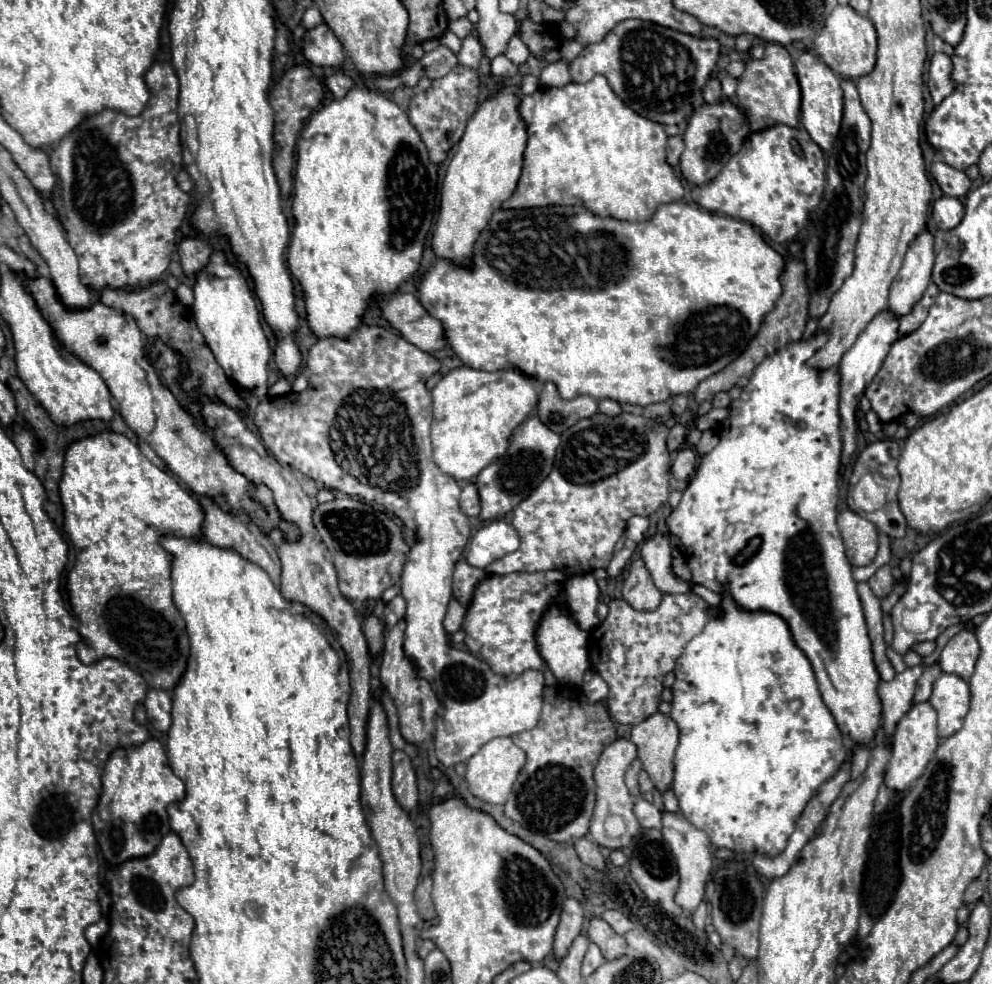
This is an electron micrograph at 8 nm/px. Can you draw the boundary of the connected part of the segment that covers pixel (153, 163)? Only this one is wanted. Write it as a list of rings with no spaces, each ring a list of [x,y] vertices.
[[[154,61],[146,71],[144,81],[150,91],[150,99],[140,115],[128,117],[122,111],[112,109],[88,115],[50,153],[50,165],[58,177],[54,191],[56,215],[66,231],[68,243],[78,255],[80,281],[92,291],[106,287],[136,287],[142,283],[158,281],[170,265],[170,257],[176,245],[176,229],[190,205],[190,195],[184,193],[174,179],[178,169],[182,169],[178,77],[170,63]]]

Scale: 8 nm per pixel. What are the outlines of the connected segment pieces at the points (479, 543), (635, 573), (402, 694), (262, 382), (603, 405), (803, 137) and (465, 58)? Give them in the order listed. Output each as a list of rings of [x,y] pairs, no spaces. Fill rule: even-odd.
[[[490,521],[472,537],[466,561],[472,567],[486,569],[492,561],[516,551],[518,545],[520,537],[512,525],[508,525],[506,521]]]
[[[642,559],[632,561],[628,569],[628,577],[622,585],[622,597],[634,609],[640,611],[654,611],[662,599],[662,593],[656,589],[646,565]]]
[[[400,621],[398,625],[390,627],[390,631],[386,635],[384,651],[382,651],[380,679],[382,679],[382,685],[388,689],[390,697],[394,699],[394,705],[398,709],[400,733],[402,733],[404,741],[408,741],[412,745],[422,745],[422,743],[430,741],[434,735],[434,717],[436,717],[436,709],[438,709],[438,699],[436,699],[430,683],[426,683],[426,679],[418,677],[416,667],[404,655],[404,649],[402,649],[404,627],[406,627],[406,623]]]
[[[214,253],[210,265],[196,277],[194,285],[194,319],[204,335],[206,345],[212,349],[218,365],[224,373],[242,389],[256,397],[268,395],[268,359],[270,347],[260,327],[260,313],[256,301],[246,285],[242,273],[226,263],[224,253]]]
[[[600,399],[598,401],[598,411],[604,415],[618,415],[620,413],[620,405],[612,399]]]
[[[774,125],[770,129],[750,133],[738,155],[726,163],[714,181],[692,189],[692,199],[712,213],[724,213],[758,227],[774,243],[784,243],[808,221],[808,215],[818,207],[824,193],[824,157],[822,149],[802,129]],[[798,139],[802,155],[792,151],[790,141]]]
[[[474,35],[464,37],[462,39],[462,49],[458,53],[458,61],[462,65],[466,65],[466,67],[476,69],[478,63],[480,63],[480,59],[482,59],[482,45],[480,45],[480,41]]]

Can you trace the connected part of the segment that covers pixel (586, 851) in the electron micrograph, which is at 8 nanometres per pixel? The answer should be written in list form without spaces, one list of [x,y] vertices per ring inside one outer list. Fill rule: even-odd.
[[[590,837],[578,839],[574,843],[574,849],[576,849],[582,863],[586,863],[590,867],[596,867],[596,869],[604,869],[604,857],[600,853],[600,845],[594,843]]]

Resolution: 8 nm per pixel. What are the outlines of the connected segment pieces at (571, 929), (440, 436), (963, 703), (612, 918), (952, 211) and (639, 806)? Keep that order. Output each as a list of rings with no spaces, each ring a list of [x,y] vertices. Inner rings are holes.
[[[566,897],[562,903],[562,913],[560,913],[560,923],[556,929],[556,939],[554,939],[554,955],[556,959],[562,959],[574,941],[574,937],[582,931],[582,905],[574,897]]]
[[[456,367],[432,389],[432,447],[436,465],[458,481],[472,481],[486,465],[508,449],[510,433],[528,417],[538,403],[533,378],[522,371],[478,371]]]
[[[942,673],[934,683],[928,703],[938,713],[938,737],[946,739],[964,723],[970,707],[970,687],[962,677]]]
[[[604,911],[600,917],[602,917],[616,933],[620,933],[620,935],[624,935],[624,933],[628,933],[628,931],[632,929],[630,919],[624,917],[620,911]]]
[[[942,195],[938,201],[934,201],[932,219],[938,229],[950,231],[962,221],[962,217],[964,217],[964,205],[960,203],[960,199]]]
[[[646,799],[636,801],[634,815],[638,817],[638,821],[644,829],[662,829],[662,813]]]

